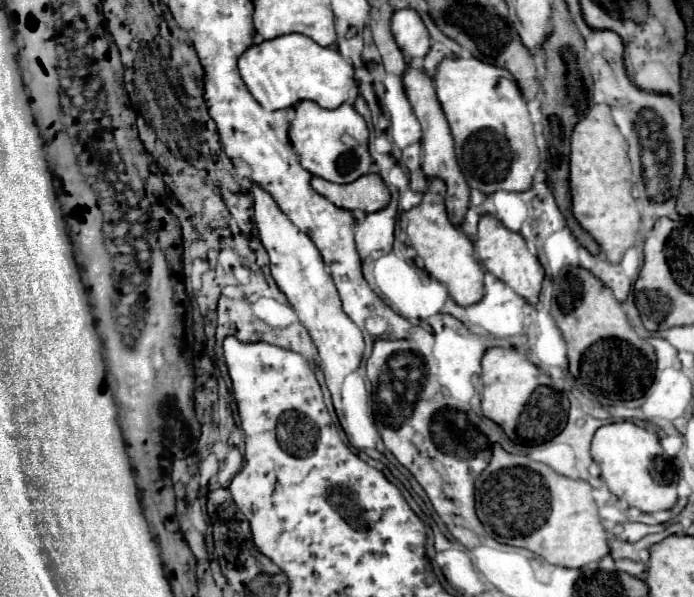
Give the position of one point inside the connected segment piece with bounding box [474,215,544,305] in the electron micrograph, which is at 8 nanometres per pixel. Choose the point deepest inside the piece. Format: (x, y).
(504, 253)

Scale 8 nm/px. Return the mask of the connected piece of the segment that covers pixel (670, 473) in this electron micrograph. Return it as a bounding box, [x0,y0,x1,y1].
[592,421,678,513]

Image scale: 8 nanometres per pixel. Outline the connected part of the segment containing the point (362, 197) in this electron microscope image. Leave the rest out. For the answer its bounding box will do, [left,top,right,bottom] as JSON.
[312,173,390,213]

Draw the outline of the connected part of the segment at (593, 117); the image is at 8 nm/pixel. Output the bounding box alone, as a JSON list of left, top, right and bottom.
[570,105,640,263]

